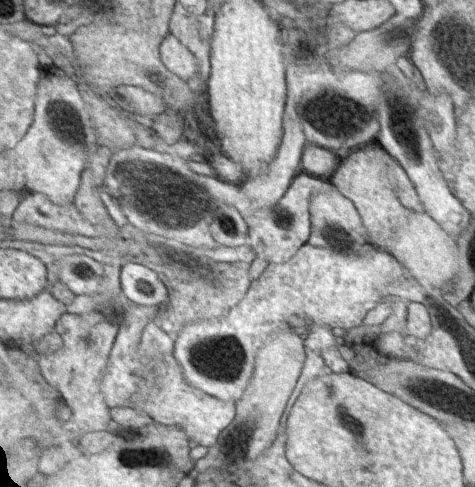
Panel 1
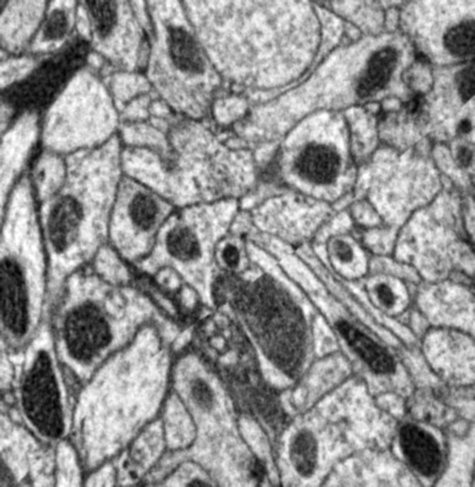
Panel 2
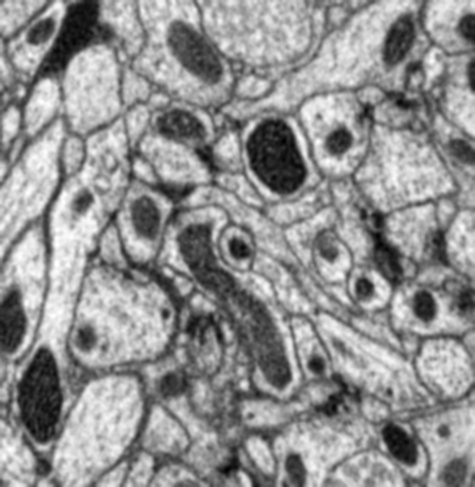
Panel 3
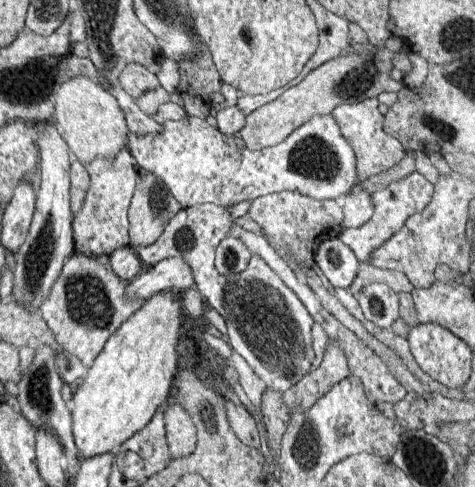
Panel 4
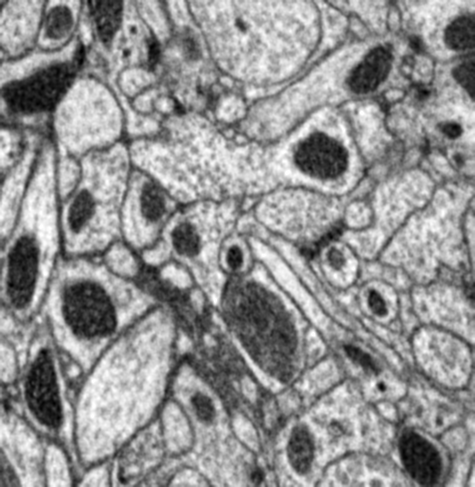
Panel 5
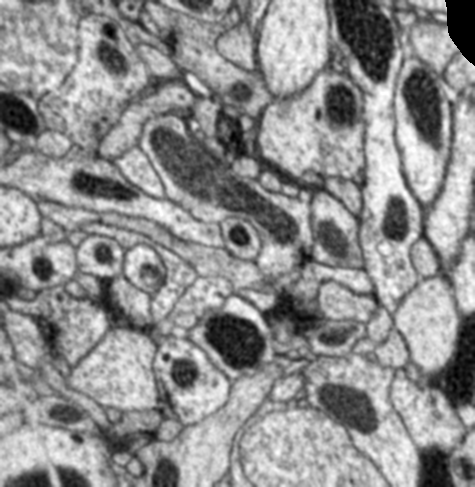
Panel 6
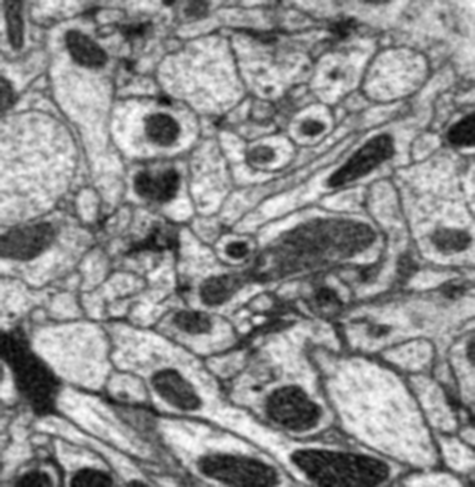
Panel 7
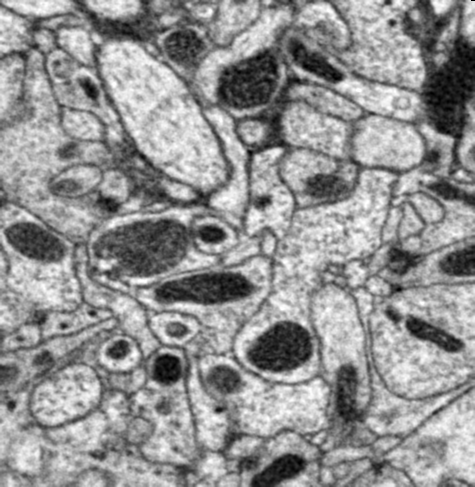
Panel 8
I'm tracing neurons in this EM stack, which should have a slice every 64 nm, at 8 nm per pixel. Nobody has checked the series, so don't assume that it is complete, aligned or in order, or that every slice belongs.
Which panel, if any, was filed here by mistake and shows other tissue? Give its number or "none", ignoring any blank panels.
none

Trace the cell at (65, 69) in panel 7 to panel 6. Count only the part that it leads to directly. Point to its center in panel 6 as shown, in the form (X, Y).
(178, 474)

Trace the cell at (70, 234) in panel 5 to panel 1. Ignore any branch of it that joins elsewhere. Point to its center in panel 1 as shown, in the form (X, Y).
(359, 176)

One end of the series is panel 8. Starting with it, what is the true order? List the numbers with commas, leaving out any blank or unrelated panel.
8, 1, 4, 5, 2, 7, 6, 3

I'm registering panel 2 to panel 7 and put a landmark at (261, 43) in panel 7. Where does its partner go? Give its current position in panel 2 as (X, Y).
(447, 225)

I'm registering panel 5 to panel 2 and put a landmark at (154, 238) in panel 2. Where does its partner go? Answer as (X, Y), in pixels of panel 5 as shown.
(160, 234)

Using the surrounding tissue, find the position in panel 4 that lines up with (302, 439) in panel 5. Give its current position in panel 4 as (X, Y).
(305, 441)

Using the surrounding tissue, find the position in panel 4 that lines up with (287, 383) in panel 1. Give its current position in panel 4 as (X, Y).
(276, 106)

